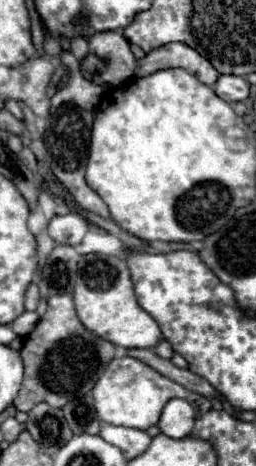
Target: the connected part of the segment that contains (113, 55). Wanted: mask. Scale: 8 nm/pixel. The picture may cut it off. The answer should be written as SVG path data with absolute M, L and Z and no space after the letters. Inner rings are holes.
M119 30L97 32L87 38L89 52L81 60L81 76L93 84L125 84L135 70L135 56Z

